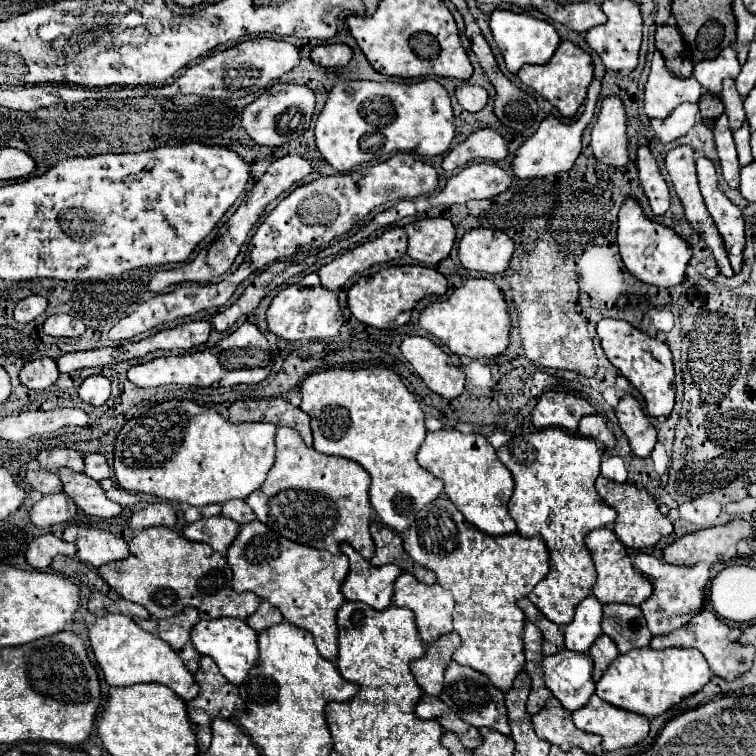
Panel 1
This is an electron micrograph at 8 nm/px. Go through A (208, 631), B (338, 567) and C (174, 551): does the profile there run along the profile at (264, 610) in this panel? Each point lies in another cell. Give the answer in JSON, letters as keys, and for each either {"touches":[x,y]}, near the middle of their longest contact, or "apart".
{"A":{"touches":[251,627]},"B":{"touches":[276,607]},"C":{"touches":[255,611]}}

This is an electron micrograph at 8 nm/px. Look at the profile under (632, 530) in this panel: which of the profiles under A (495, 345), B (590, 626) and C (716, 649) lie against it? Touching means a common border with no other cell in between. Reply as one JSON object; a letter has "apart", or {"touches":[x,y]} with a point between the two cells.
{"A":"apart","B":"apart","C":"apart"}

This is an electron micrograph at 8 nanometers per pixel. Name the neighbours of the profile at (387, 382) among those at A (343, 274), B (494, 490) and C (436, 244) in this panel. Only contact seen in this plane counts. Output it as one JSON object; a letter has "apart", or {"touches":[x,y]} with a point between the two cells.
{"A":"apart","B":{"touches":[425,468]},"C":"apart"}

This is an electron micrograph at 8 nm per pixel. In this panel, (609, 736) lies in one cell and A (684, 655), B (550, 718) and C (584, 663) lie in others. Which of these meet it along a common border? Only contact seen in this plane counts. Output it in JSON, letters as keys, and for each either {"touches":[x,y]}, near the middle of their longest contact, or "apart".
{"A":{"touches":[621,708]},"B":{"touches":[586,732]},"C":{"touches":[584,704]}}

